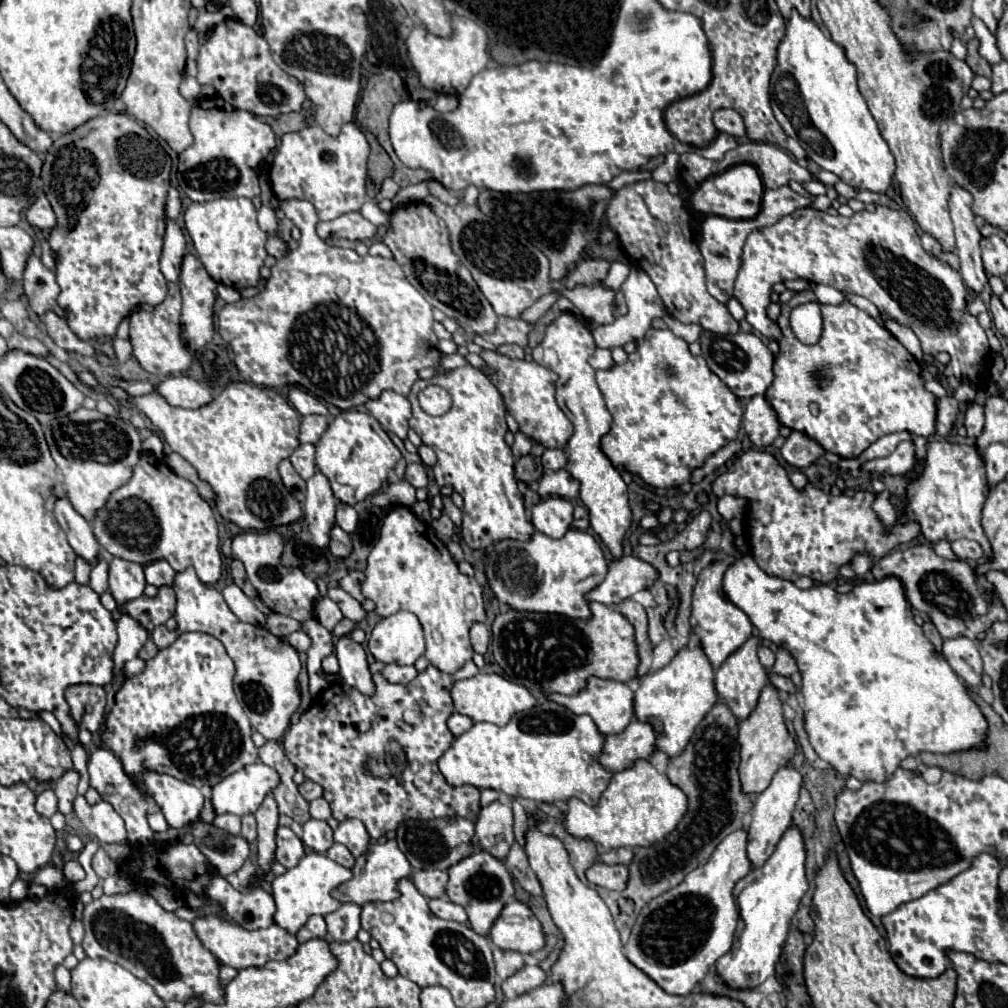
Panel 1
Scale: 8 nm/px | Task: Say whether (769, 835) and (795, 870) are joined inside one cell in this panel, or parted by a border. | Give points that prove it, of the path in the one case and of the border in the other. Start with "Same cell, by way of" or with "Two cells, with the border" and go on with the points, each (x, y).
Two cells, with the border (753, 867), (762, 865), (768, 860), (784, 832), (793, 825)

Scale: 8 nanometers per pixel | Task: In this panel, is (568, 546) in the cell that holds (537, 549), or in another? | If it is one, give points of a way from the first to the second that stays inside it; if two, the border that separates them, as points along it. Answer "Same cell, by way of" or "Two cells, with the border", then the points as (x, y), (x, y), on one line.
Same cell, by way of (552, 547)

